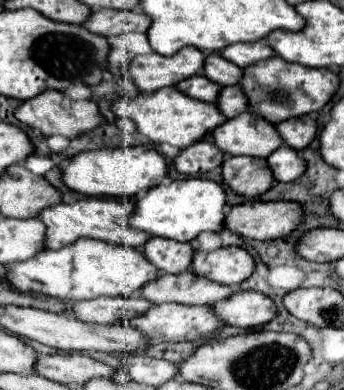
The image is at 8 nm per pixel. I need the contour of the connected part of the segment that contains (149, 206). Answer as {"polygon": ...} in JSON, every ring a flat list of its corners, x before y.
{"polygon":[[203,178,173,180,171,184,159,184,155,188,151,188,143,198,137,198,135,214,129,218,129,224,151,236,191,242,201,232,221,232,223,230,225,204,227,204,227,194,219,182,203,180]]}

